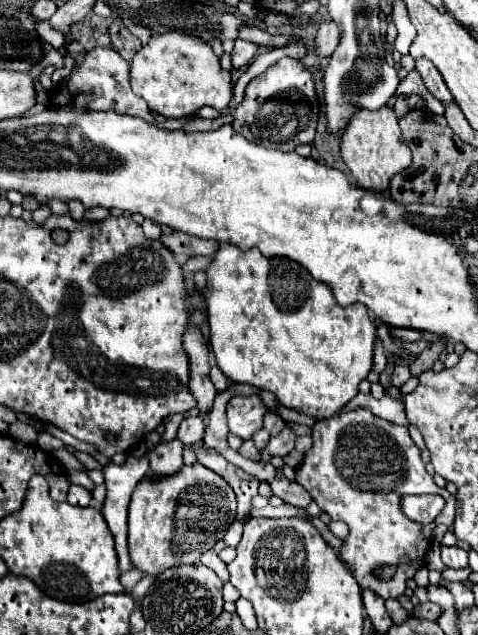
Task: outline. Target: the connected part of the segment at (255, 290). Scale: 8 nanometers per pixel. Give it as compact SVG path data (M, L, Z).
M221 244L217 254L213 256L213 264L207 268L205 302L207 302L207 320L209 320L209 328L211 328L211 350L217 358L219 370L229 378L229 382L265 388L265 390L269 390L277 396L281 406L295 410L299 414L313 416L315 420L325 420L325 418L335 416L339 410L343 410L347 406L347 402L351 398L357 396L359 384L367 378L367 374L373 368L373 346L375 346L375 340L377 340L377 330L375 330L375 324L369 316L369 310L363 304L353 304L349 308L341 308L335 302L331 290L325 288L323 282L317 282L301 264L295 264L293 260L287 260L287 258L271 258L269 260L261 252L257 252L257 248L251 248L249 252L241 252L233 244Z

